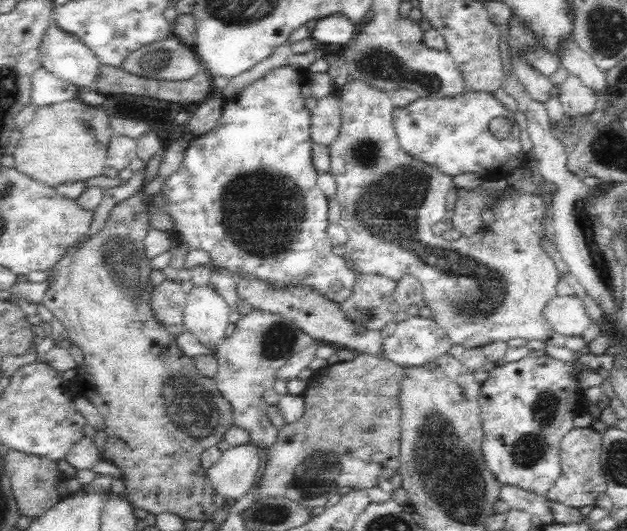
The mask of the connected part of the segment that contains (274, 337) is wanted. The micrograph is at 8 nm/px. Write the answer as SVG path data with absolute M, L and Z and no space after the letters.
M254 308L241 315L234 324L235 332L217 346L215 356L218 367L212 379L218 393L224 396L232 407L232 424L245 430L248 434L247 444L265 452L277 442L280 428L268 417L268 404L262 399L263 393L275 384L277 369L293 354L314 344L315 340L302 332L294 320L263 309Z

